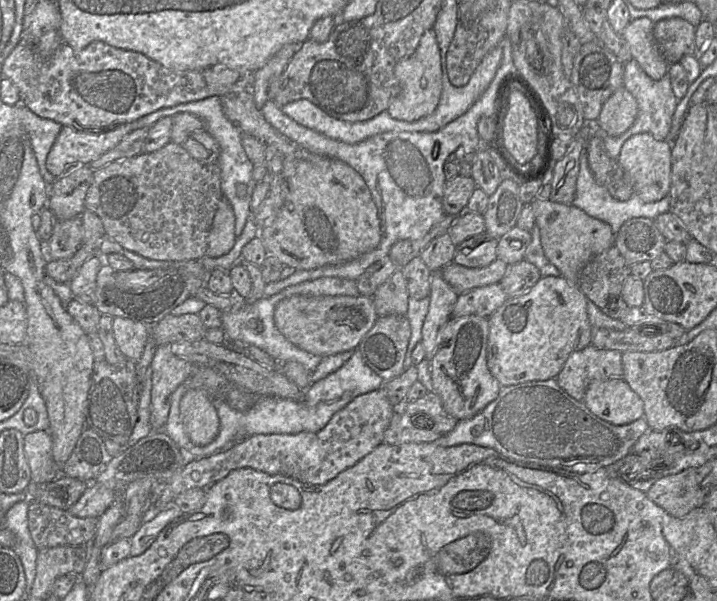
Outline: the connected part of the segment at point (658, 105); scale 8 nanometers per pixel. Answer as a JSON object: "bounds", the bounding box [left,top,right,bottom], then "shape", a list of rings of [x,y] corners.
{"bounds":[603,58,678,160],"shape":[[[631,58],[624,64],[623,85],[638,103],[638,115],[633,125],[622,135],[616,137],[603,135],[604,147],[614,160],[618,159],[623,144],[633,135],[648,133],[657,140],[668,140],[672,117],[678,104],[678,99],[672,90],[668,70],[660,80],[653,80],[644,72],[638,62]]]}

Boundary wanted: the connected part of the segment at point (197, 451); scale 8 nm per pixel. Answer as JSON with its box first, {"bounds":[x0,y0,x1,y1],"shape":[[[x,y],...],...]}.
{"bounds":[162,348,384,463],"shape":[[[356,348],[353,355],[336,371],[325,378],[312,383],[304,390],[305,399],[296,402],[280,397],[261,397],[257,403],[246,412],[232,409],[226,402],[213,398],[220,426],[216,438],[206,446],[197,446],[189,439],[180,415],[180,402],[183,395],[192,389],[192,381],[187,379],[171,396],[171,405],[168,419],[162,430],[180,448],[186,463],[211,456],[221,451],[238,436],[249,437],[256,434],[296,434],[299,432],[318,432],[324,428],[332,416],[345,407],[355,397],[378,390],[384,380],[375,373],[363,360],[360,351]]]}

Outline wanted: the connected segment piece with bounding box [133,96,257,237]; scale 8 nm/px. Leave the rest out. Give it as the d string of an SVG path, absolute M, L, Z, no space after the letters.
M211 96L202 100L186 102L169 108L156 110L145 115L134 122L134 128L150 127L160 119L173 116L178 113L188 112L199 117L205 126L205 130L217 141L220 147L220 154L217 163L221 169L221 190L224 198L231 204L235 214L235 236L239 237L246 224L247 219L252 215L250 202L256 181L252 177L254 164L247 157L242 146L242 132L225 115L220 96Z

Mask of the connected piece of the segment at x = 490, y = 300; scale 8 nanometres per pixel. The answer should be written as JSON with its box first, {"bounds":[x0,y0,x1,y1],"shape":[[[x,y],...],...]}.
{"bounds":[451,283,507,318],"shape":[[[499,283],[475,288],[458,296],[451,317],[476,315],[489,318],[507,299]]]}

